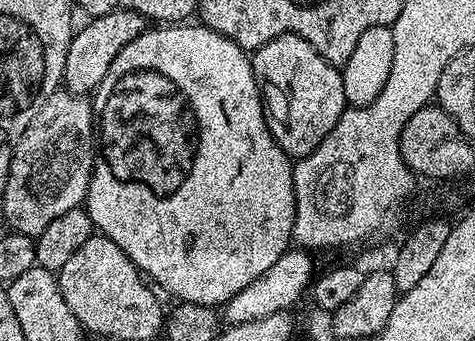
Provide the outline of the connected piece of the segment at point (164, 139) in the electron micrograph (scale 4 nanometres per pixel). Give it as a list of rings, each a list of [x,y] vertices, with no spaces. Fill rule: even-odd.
[[[168,23],[163,27],[145,28],[142,35],[138,35],[138,39],[134,39],[130,43],[126,43],[126,47],[122,47],[122,51],[118,51],[118,59],[114,59],[114,63],[110,63],[110,71],[106,71],[106,79],[102,79],[102,83],[91,94],[92,115],[94,118],[94,133],[98,138],[98,153],[104,156],[104,161],[97,160],[94,165],[94,172],[90,175],[90,183],[88,184],[88,195],[86,198],[86,208],[93,226],[103,236],[108,237],[114,243],[118,243],[118,247],[122,247],[122,251],[126,251],[126,255],[133,261],[140,270],[141,274],[153,286],[165,289],[170,296],[176,297],[177,302],[189,301],[190,303],[202,303],[203,305],[211,305],[213,307],[222,307],[234,295],[238,295],[238,291],[242,291],[242,287],[250,287],[250,283],[254,283],[254,279],[258,279],[258,275],[262,275],[266,271],[270,271],[270,267],[274,267],[274,263],[278,263],[278,259],[282,259],[284,252],[293,244],[292,228],[294,227],[294,215],[296,214],[296,200],[294,199],[294,179],[292,178],[293,162],[282,151],[282,147],[278,147],[278,143],[274,139],[274,135],[268,130],[268,118],[264,112],[264,102],[260,95],[260,88],[256,86],[256,76],[252,70],[251,56],[242,48],[238,47],[238,43],[234,43],[230,39],[226,39],[226,35],[222,35],[218,31],[209,29],[203,23]]]

